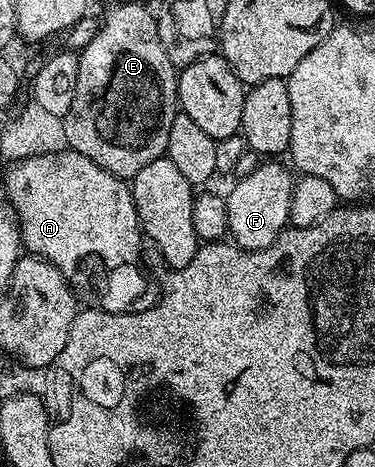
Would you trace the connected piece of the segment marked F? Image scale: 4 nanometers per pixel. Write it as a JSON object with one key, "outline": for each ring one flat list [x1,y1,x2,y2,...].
{"outline":[[260,162,252,173,241,176,237,184,226,192,228,201,228,230,231,243,246,252,257,252,270,246,278,234,289,227,290,202,292,201,291,176,280,162]]}

